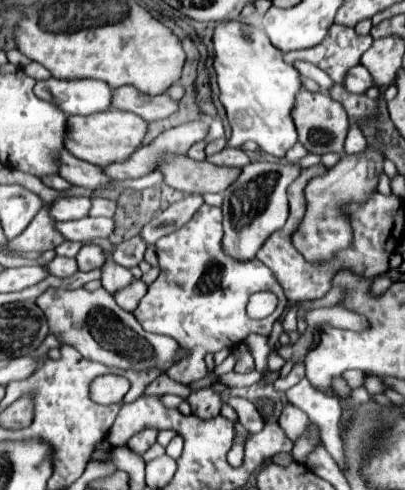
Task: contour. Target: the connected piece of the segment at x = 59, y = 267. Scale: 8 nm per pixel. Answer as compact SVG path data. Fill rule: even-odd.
M55 257L45 265L45 271L55 277L71 277L77 271L77 261L69 257Z

